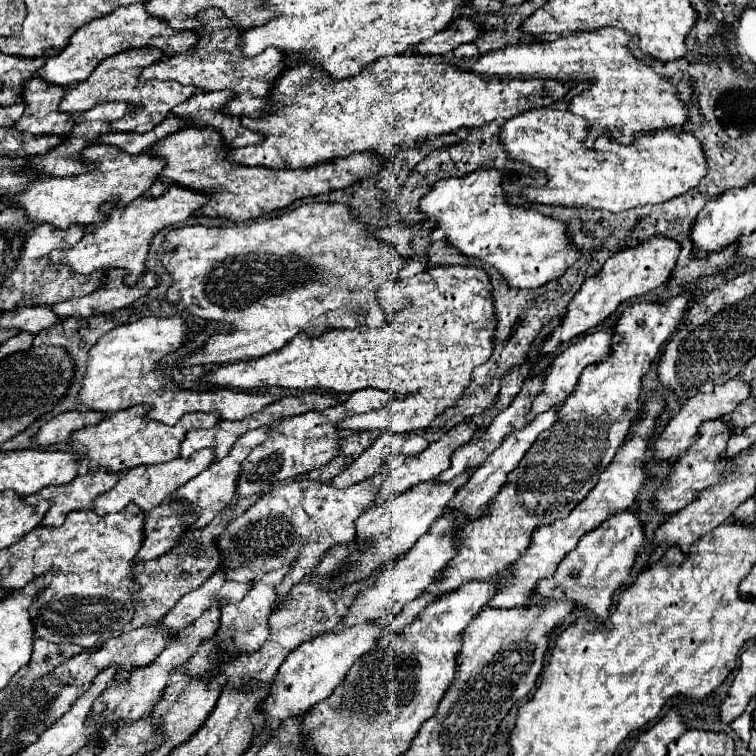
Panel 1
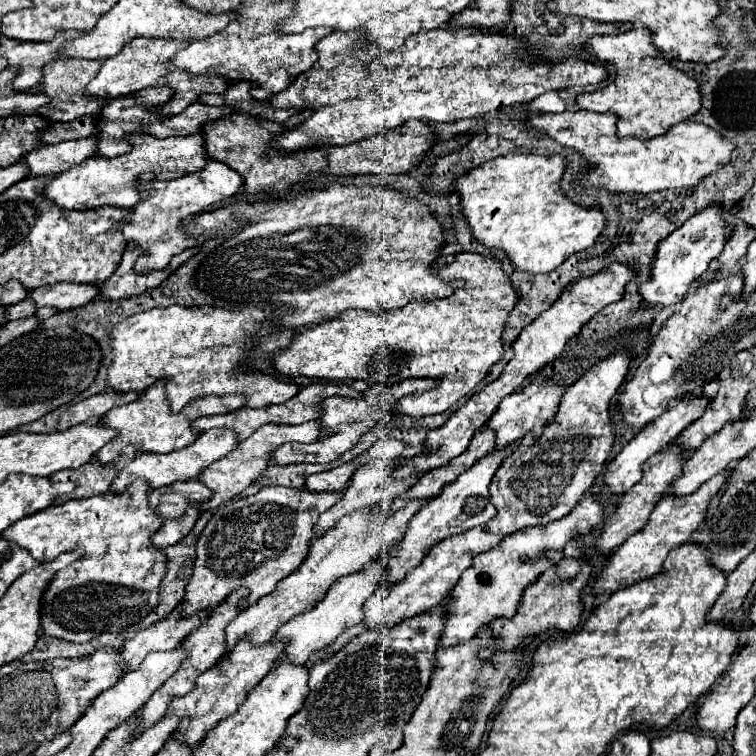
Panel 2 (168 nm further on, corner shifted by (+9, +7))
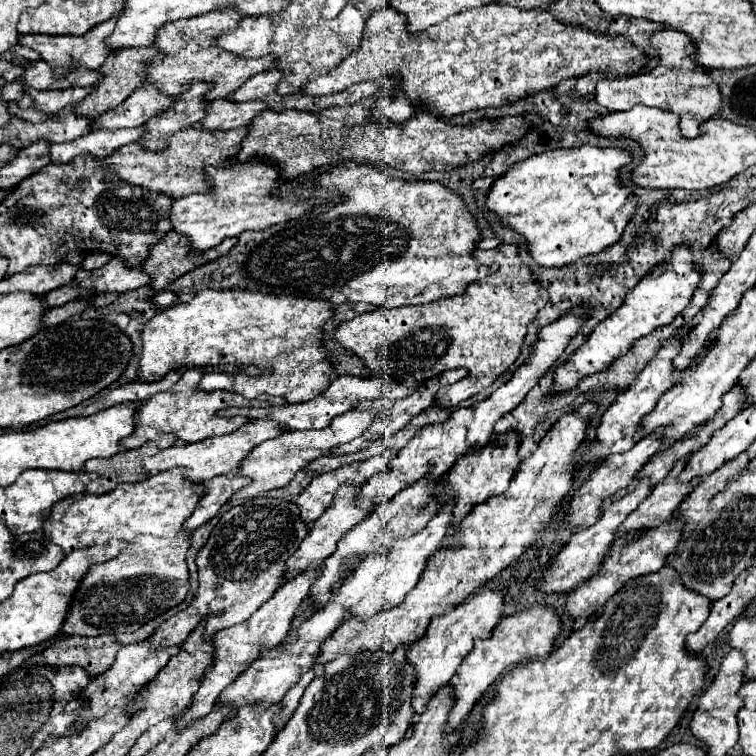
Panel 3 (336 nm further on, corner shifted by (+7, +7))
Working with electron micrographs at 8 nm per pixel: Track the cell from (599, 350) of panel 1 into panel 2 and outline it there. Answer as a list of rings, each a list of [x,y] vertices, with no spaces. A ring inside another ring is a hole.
[[[540,374],[534,382],[524,386],[520,392],[510,394],[508,398],[504,398],[500,402],[496,414],[488,420],[488,426],[496,430],[496,448],[510,446],[516,440],[524,438],[528,432],[534,432],[534,436],[540,436],[542,434],[542,426],[554,418],[556,406],[560,404],[560,398],[564,396],[564,392],[566,392],[564,384],[552,380],[550,376]]]

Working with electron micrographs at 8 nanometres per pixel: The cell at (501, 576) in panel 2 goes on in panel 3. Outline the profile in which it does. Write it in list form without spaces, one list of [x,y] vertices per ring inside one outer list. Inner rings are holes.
[[[486,590],[486,592],[470,596],[464,604],[452,608],[444,616],[432,618],[426,636],[420,638],[418,642],[414,642],[406,650],[406,660],[414,666],[414,674],[416,674],[414,698],[412,698],[414,720],[410,720],[408,730],[412,730],[412,726],[418,722],[418,718],[426,710],[426,704],[430,702],[432,694],[436,694],[442,686],[446,686],[450,682],[450,678],[456,674],[456,668],[466,658],[466,654],[472,650],[474,638],[490,636],[492,628],[498,624],[500,614],[502,614],[502,608],[504,608],[502,600],[504,600],[504,592],[500,592],[500,590]]]

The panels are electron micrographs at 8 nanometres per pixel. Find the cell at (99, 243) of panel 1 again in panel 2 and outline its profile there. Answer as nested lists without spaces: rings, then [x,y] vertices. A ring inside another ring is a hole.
[[[208,160],[202,170],[184,174],[180,178],[150,180],[150,182],[142,180],[142,178],[138,178],[138,180],[140,180],[138,182],[140,184],[138,186],[140,202],[136,206],[132,206],[130,212],[120,222],[114,224],[114,230],[118,230],[128,240],[128,248],[136,246],[142,250],[142,254],[136,258],[136,264],[134,264],[134,272],[140,272],[140,274],[166,268],[166,264],[170,262],[170,258],[174,254],[190,248],[192,244],[202,242],[202,238],[186,238],[184,232],[180,230],[180,222],[184,218],[200,214],[200,212],[208,210],[212,204],[236,194],[238,188],[242,186],[240,174],[216,160]]]

